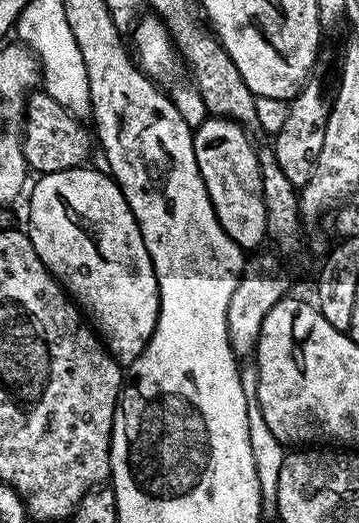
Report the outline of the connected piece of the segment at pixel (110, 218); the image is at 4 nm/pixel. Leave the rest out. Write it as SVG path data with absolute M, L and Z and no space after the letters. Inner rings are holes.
M83 165L64 169L60 173L38 175L28 191L28 234L40 261L44 261L46 268L62 284L70 298L85 312L110 354L119 363L129 365L136 361L136 357L140 357L140 353L144 353L156 329L158 278L154 272L154 262L150 260L138 222L124 193L113 178L105 170L102 171L93 171L90 165Z

